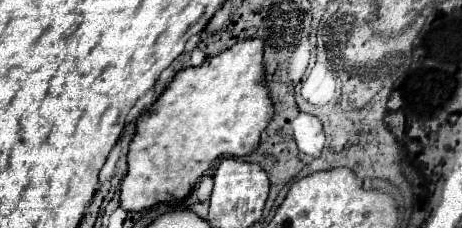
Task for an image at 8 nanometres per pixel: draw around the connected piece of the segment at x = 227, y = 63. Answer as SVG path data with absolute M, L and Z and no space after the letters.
M243 40L233 48L211 56L199 68L181 70L155 104L137 118L137 130L129 144L129 172L121 182L121 208L141 212L159 202L185 198L201 174L219 156L245 156L259 146L259 136L273 118L273 104L263 80L263 40Z

